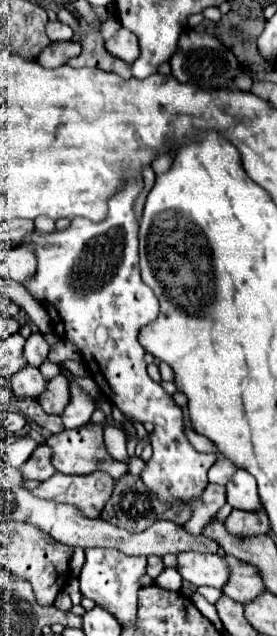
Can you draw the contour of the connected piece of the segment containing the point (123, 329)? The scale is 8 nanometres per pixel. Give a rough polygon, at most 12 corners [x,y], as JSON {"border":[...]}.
{"border":[[138,172],[102,222],[32,232],[26,290],[122,414],[152,422],[140,474],[188,502],[216,456],[148,372]]}

